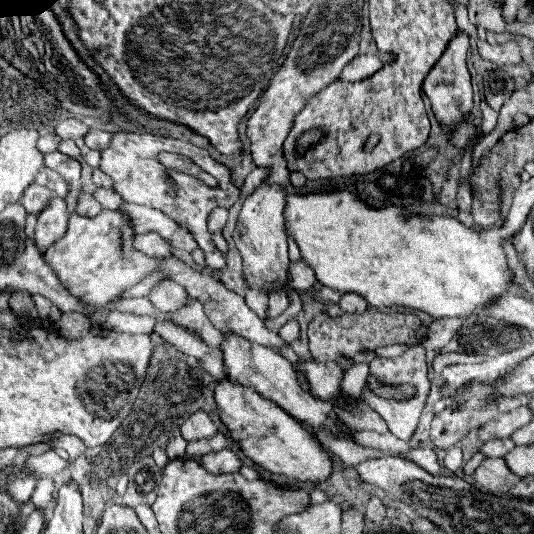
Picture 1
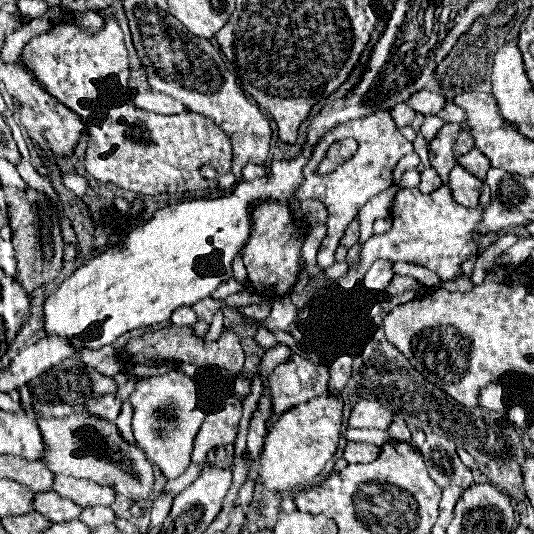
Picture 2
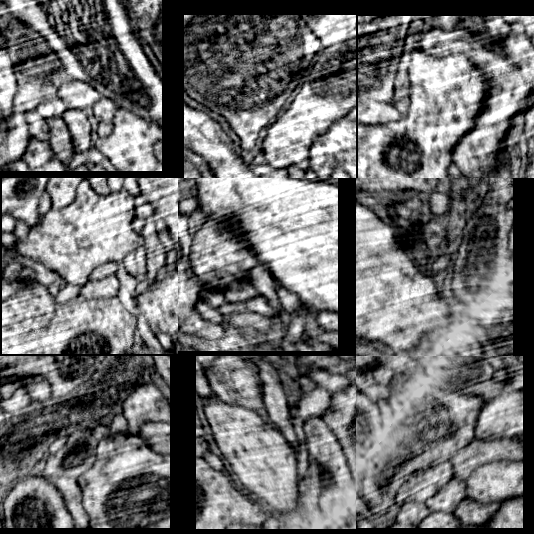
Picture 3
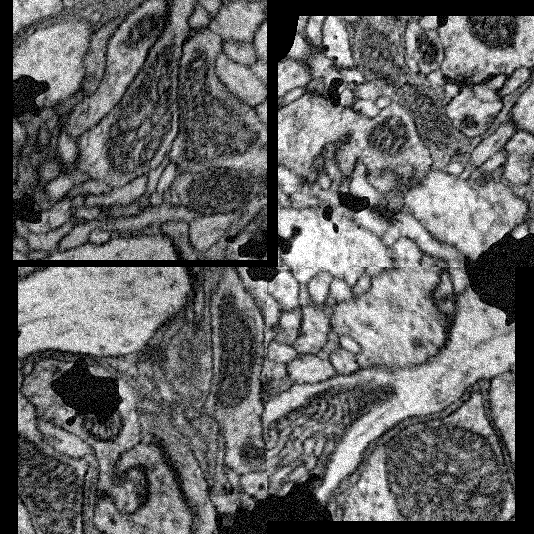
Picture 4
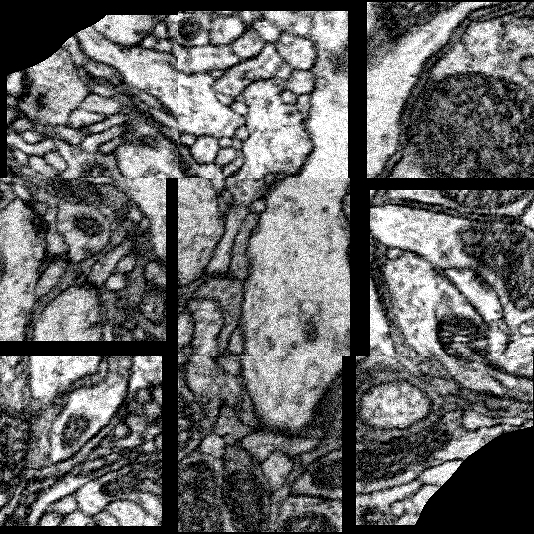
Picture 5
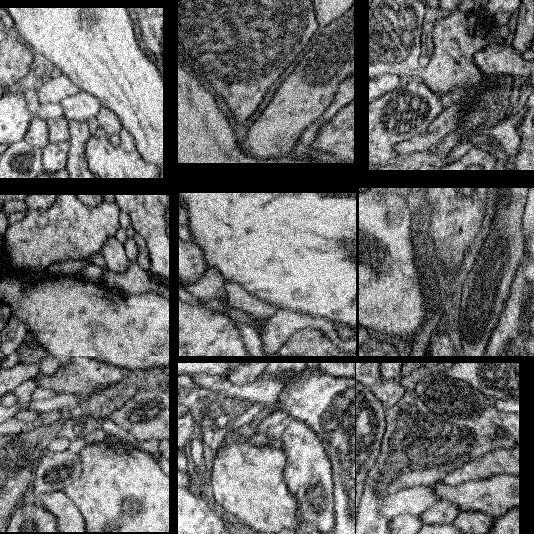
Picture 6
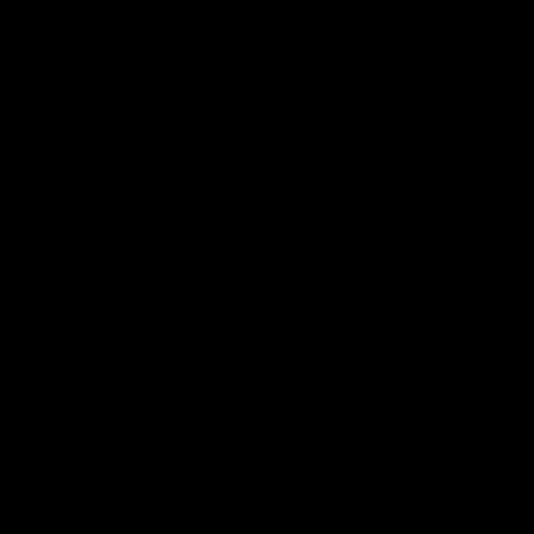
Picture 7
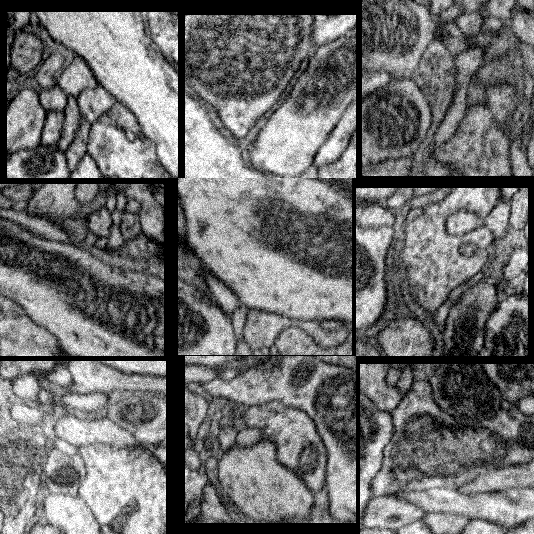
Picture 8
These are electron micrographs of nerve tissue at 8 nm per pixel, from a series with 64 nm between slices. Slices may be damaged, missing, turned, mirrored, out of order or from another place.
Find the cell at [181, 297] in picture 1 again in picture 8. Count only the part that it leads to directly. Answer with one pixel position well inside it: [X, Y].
[99, 222]

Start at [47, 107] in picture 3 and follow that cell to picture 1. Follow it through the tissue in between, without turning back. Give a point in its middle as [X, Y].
[46, 145]

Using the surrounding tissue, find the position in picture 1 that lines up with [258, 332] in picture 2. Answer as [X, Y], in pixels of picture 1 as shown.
[287, 326]

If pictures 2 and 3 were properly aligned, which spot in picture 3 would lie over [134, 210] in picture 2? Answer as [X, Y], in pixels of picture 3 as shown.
[390, 216]

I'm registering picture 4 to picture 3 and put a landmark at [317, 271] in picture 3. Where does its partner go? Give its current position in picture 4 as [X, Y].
[84, 279]

